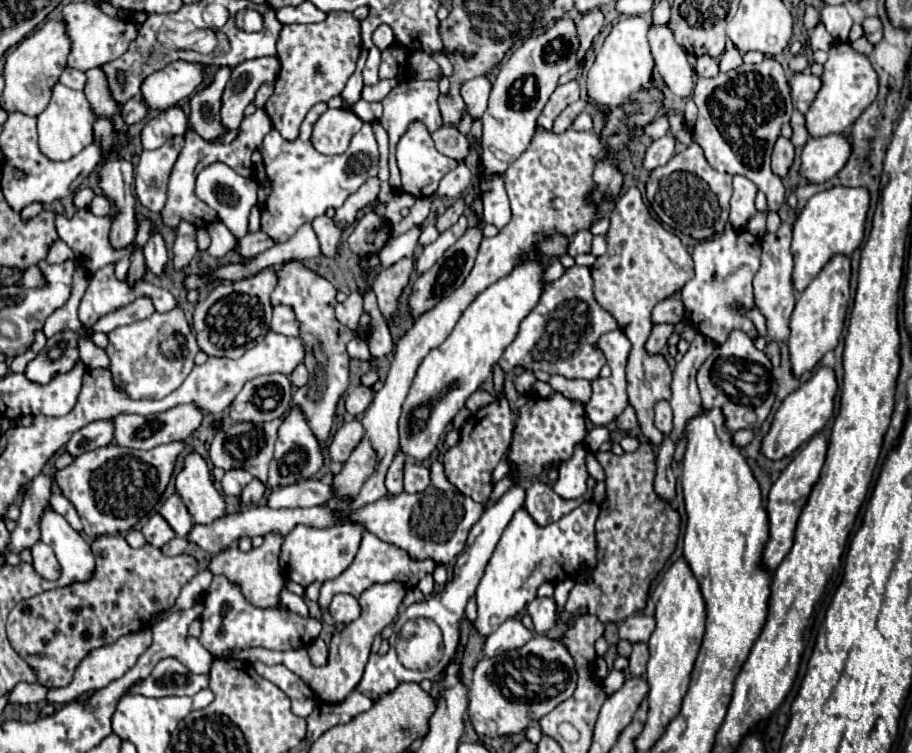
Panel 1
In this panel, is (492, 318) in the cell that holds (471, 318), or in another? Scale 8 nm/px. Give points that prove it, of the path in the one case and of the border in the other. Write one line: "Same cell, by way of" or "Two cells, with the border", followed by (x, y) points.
Same cell, by way of (482, 318)

